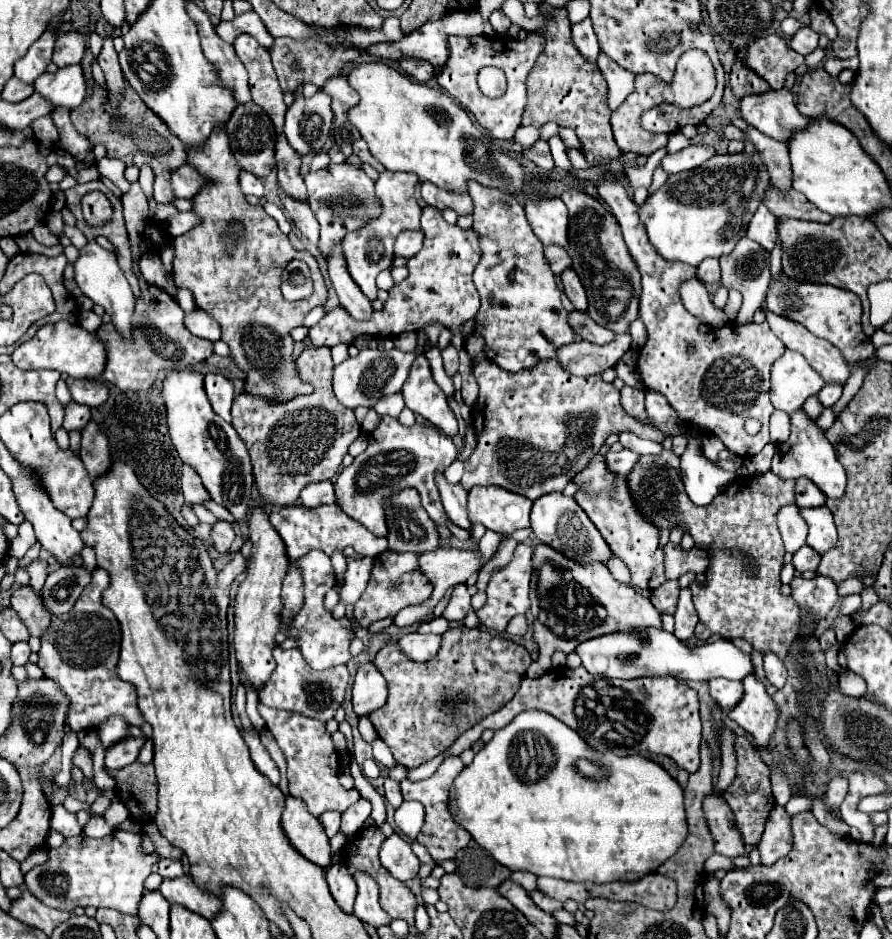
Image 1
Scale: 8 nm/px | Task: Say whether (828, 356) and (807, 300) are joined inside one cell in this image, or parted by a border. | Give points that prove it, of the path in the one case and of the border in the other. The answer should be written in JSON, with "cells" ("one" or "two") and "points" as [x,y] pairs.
{"cells":"two","points":[[795,322],[800,323],[807,331],[816,335],[819,339],[825,339],[825,341],[832,343],[841,352],[847,363]]}

